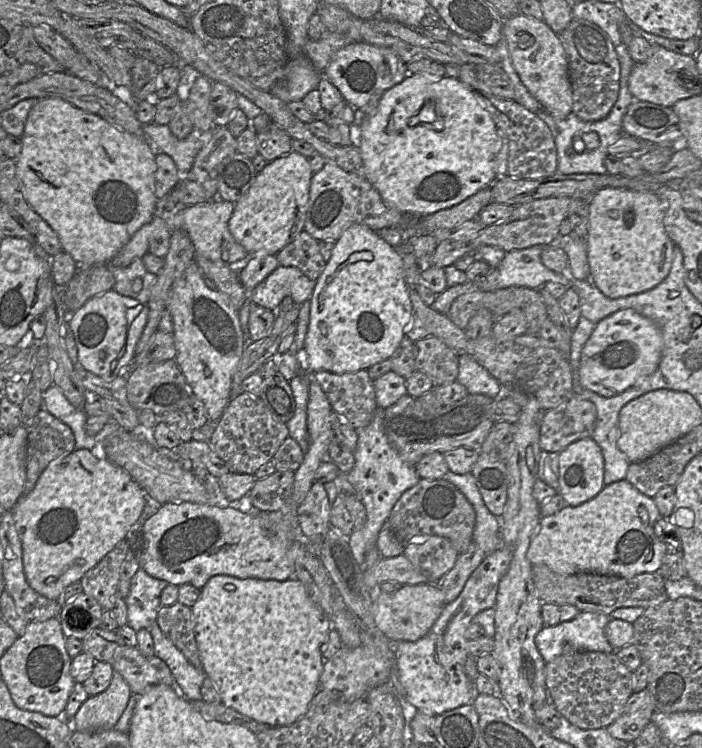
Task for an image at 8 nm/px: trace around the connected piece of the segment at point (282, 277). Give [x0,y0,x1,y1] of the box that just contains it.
[249,266,316,313]

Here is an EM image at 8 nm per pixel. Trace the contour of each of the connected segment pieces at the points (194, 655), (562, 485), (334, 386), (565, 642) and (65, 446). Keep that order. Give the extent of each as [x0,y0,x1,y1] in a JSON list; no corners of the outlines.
[[156,602,202,670],[559,438,604,506],[312,370,378,429],[535,612,615,663],[23,409,75,496]]

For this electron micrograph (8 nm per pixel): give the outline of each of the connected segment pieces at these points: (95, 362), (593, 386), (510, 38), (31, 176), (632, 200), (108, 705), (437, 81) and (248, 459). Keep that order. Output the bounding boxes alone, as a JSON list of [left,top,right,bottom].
[[68,289,149,381],[581,309,663,397],[502,13,573,118],[15,97,157,267],[585,187,677,299],[71,670,132,732],[358,74,500,216],[209,392,289,475]]

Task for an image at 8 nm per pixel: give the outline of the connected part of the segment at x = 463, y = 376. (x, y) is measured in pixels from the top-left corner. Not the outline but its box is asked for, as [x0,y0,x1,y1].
[456,355,504,399]

